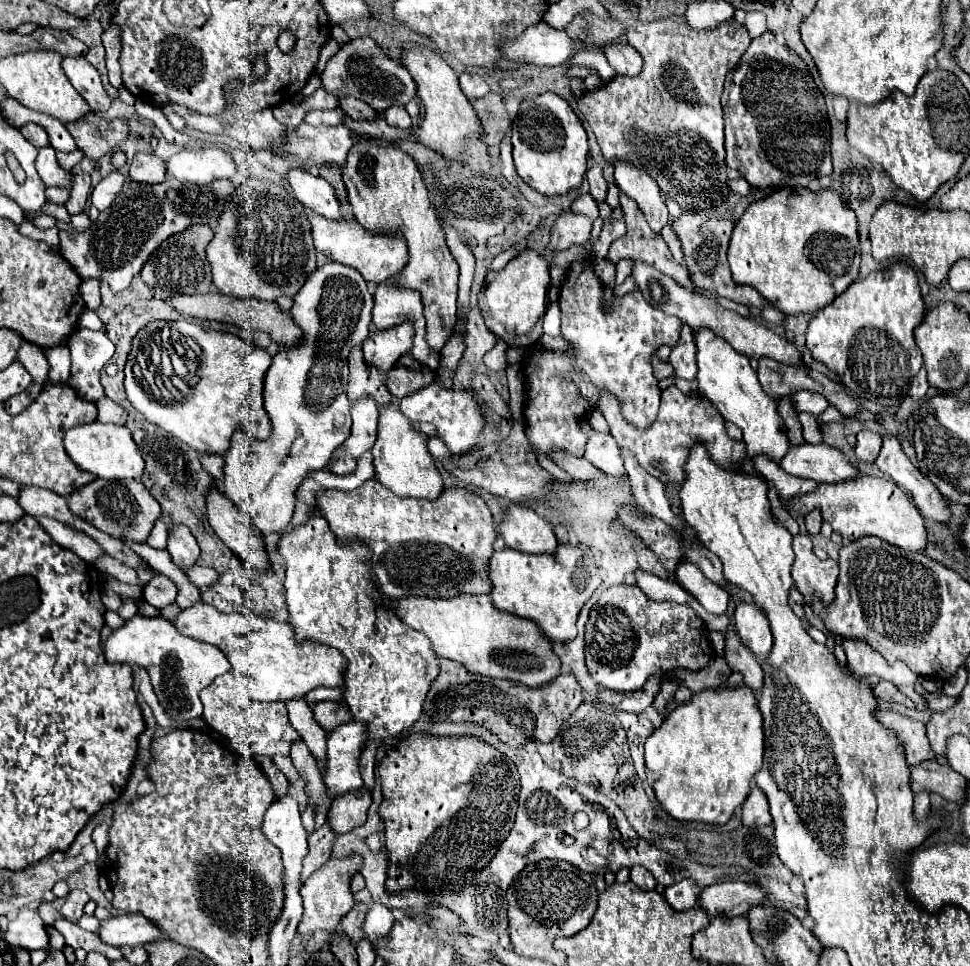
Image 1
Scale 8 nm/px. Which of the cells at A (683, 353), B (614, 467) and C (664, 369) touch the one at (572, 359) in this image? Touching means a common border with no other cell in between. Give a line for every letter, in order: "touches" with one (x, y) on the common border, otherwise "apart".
A: touches (679, 336)
B: touches (586, 437)
C: touches (652, 368)

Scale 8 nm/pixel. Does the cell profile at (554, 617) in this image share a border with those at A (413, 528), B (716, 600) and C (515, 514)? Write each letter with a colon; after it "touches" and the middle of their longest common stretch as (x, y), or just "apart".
A: touches (488, 573)
B: apart
C: touches (533, 553)

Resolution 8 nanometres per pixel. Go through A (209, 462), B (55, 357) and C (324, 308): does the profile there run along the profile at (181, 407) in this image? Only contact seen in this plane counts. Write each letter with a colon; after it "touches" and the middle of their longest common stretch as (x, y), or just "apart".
A: touches (211, 453)
B: apart
C: touches (265, 412)

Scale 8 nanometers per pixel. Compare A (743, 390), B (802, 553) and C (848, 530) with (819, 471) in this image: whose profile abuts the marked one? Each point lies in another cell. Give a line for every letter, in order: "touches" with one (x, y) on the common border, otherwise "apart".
A: touches (785, 455)
B: apart
C: touches (840, 482)

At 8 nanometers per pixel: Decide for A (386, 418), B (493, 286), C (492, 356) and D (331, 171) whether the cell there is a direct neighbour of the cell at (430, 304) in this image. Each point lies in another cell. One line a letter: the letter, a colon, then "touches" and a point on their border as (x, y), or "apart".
A: apart
B: apart
C: apart
D: touches (345, 186)

